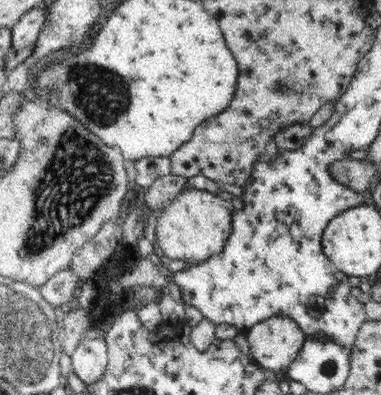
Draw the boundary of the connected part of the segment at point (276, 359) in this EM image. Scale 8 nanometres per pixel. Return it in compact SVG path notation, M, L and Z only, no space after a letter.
M287 316L266 319L245 335L253 363L274 373L288 369L305 341L303 330Z

